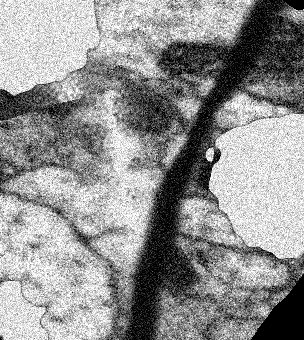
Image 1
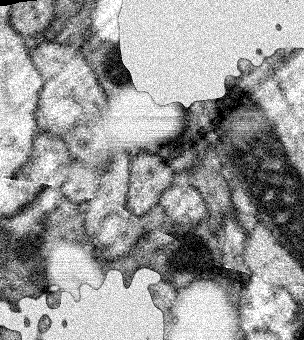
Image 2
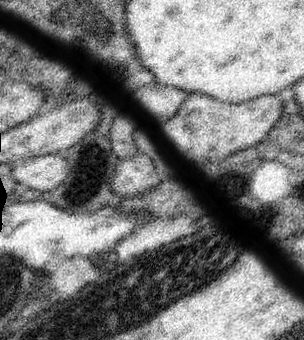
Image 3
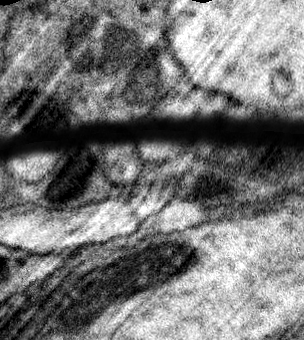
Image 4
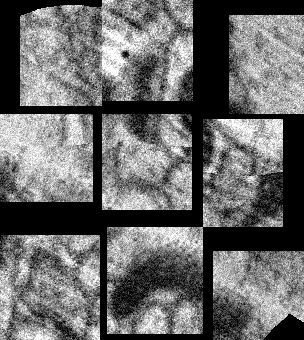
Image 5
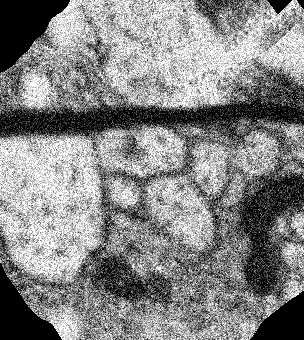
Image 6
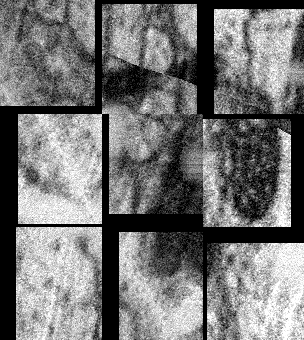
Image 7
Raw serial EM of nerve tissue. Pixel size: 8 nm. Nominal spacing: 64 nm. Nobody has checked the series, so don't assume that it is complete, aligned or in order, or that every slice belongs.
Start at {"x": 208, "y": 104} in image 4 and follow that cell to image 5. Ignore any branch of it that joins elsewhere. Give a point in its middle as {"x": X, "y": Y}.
{"x": 237, "y": 163}

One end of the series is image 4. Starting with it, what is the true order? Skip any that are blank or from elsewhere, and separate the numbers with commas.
4, 1, 3, 2, 7, 6, 5

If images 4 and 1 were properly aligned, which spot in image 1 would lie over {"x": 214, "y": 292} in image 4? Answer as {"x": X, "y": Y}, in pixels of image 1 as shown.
{"x": 181, "y": 20}

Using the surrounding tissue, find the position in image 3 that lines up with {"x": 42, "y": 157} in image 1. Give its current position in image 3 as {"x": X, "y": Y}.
{"x": 278, "y": 137}

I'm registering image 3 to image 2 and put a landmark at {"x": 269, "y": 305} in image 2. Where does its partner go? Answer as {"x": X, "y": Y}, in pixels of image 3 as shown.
{"x": 26, "y": 236}

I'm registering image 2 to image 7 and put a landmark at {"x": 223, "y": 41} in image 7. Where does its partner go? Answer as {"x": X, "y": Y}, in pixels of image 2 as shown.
{"x": 267, "y": 298}

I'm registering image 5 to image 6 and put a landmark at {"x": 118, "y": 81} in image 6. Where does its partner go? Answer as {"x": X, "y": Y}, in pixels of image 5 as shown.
{"x": 82, "y": 98}

